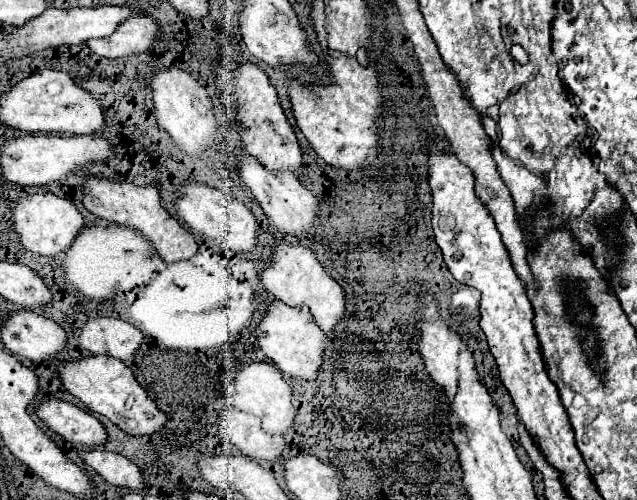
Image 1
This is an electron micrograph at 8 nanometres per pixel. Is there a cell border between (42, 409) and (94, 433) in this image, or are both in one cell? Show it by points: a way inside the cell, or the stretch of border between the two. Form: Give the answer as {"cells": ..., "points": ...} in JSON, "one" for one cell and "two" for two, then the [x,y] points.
{"cells":"one","points":[[66,429],[74,424]]}

